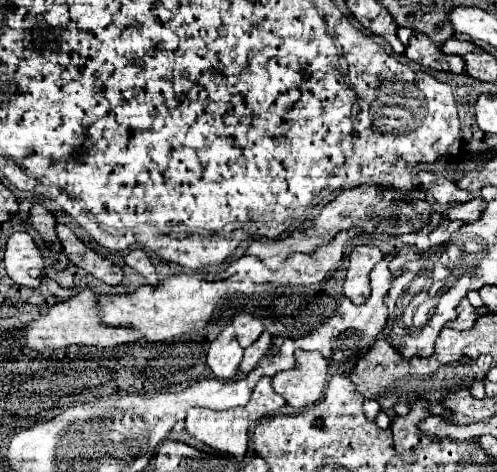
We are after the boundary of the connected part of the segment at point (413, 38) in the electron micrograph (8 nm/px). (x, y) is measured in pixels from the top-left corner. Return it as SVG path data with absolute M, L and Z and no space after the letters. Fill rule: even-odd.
M398 28L398 38L404 44L404 54L408 60L434 70L446 70L446 72L464 72L464 60L460 56L448 56L442 54L440 48L424 34L412 32L410 28Z

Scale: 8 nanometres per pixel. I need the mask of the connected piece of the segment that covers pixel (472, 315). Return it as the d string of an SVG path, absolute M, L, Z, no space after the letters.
M468 298L462 300L462 304L458 306L458 318L454 322L448 322L448 328L454 328L454 330L468 330L472 328L472 322L478 318L476 314L476 308L468 302Z

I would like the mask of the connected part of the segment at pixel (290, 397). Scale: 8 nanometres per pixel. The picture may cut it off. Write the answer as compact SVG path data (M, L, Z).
M296 352L298 368L278 372L274 380L280 386L274 386L274 390L286 398L288 406L302 410L306 406L312 406L318 402L326 388L326 372L328 372L328 360L322 358L320 352Z

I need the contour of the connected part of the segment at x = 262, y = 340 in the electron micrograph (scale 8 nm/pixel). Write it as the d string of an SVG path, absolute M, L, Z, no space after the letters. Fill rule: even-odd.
M264 332L248 350L244 350L244 358L242 358L242 364L240 364L240 372L242 374L248 374L258 364L258 360L268 352L270 344L272 344L272 334L270 332Z

